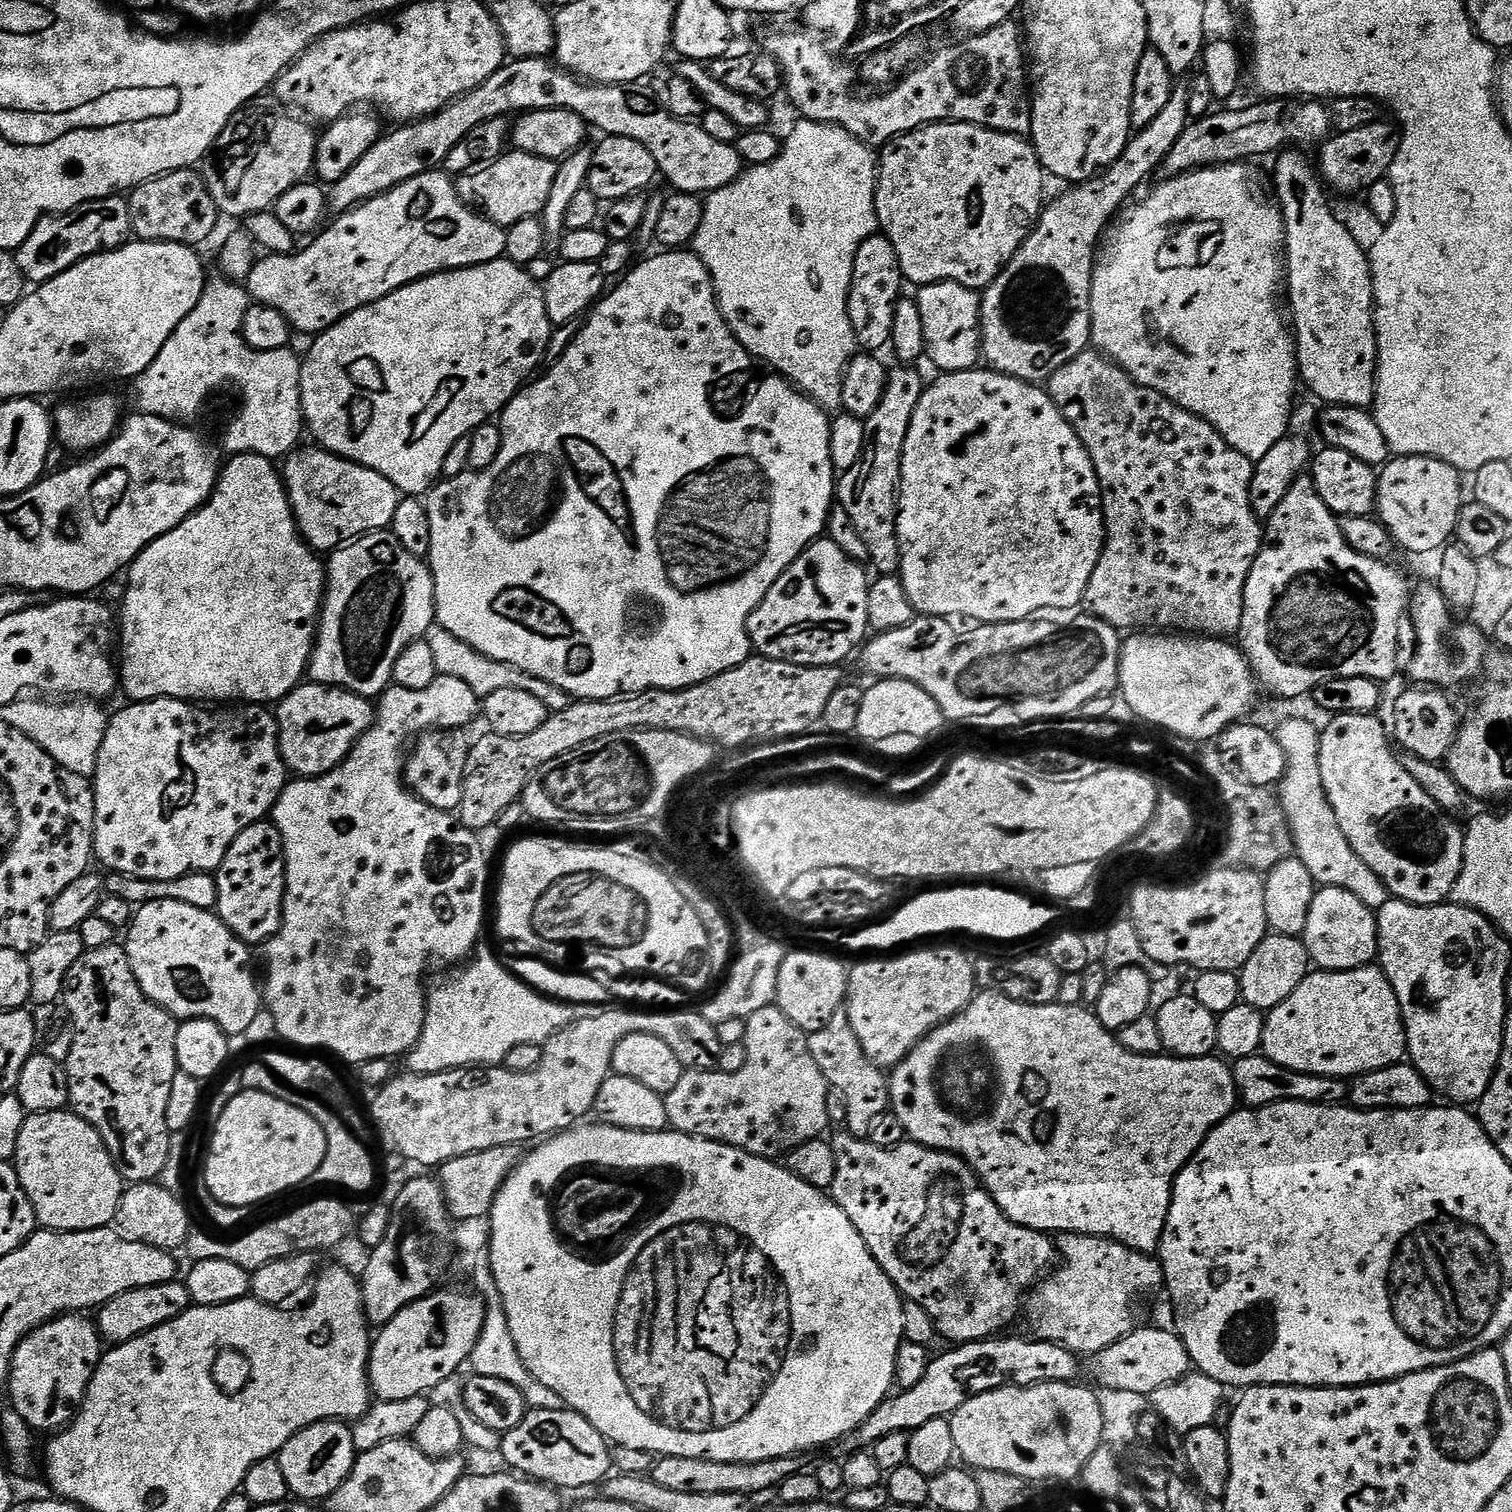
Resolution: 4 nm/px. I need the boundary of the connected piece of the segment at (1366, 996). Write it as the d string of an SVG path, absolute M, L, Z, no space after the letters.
M1379 966L1345 972L1309 971L1298 990L1271 1009L1264 1021L1263 1055L1295 1072L1351 1078L1399 1064L1407 1051L1398 994Z

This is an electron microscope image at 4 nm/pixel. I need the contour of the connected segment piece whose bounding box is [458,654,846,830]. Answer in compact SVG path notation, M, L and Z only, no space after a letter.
M752 654L749 655L748 659L744 660L742 663L740 663L738 666L734 666L730 670L726 670L722 674L718 674L717 676L711 676L710 679L708 679L706 682L702 682L701 684L695 684L694 686L690 686L689 688L652 688L649 690L649 692L633 692L631 694L625 694L622 696L616 696L612 700L576 700L575 702L569 702L568 705L566 706L566 710L562 710L561 712L554 712L548 715L546 718L546 722L542 722L542 726L538 726L538 730L534 730L534 734L522 734L521 736L498 736L495 734L487 734L488 736L484 736L481 738L480 741L477 742L476 745L473 746L472 749L469 750L468 752L468 757L465 758L465 760L462 760L462 767L464 769L464 785L462 786L462 802L460 803L460 807L458 809L458 819L460 823L466 825L468 828L471 828L473 830L481 830L480 828L489 828L491 829L493 825L495 825L497 818L500 817L502 814L502 810L506 810L510 805L517 803L523 797L524 795L524 788L528 784L528 780L530 777L532 777L532 773L536 771L536 769L540 768L545 764L546 762L550 762L554 758L558 758L562 754L566 754L570 750L578 750L578 746L586 746L586 742L594 742L598 738L606 738L606 734L618 734L619 732L632 732L635 730L635 728L657 728L658 730L670 730L671 732L686 732L690 736L697 736L699 740L706 740L711 742L713 745L716 746L721 746L720 744L725 744L726 747L728 748L736 748L739 749L741 746L747 745L749 742L747 740L752 740L757 736L758 739L757 741L760 742L779 742L785 738L795 738L798 736L805 735L809 730L815 729L812 728L821 723L824 718L824 711L826 710L826 702L830 702L830 694L834 694L834 690L838 690L841 686L841 684L845 683L846 676L844 676L844 671L845 669L840 666L829 666L827 668L807 668L806 666L798 666L797 664L791 664L790 662L782 662L781 660L771 660L770 658L766 658L765 656L761 656L759 654Z

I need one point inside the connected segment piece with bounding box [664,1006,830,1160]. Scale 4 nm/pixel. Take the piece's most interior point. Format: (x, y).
(777, 1100)

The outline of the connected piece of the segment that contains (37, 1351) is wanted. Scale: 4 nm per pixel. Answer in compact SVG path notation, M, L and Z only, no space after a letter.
M61 1314L54 1320L49 1320L40 1328L35 1328L28 1337L14 1350L12 1368L8 1371L6 1391L12 1395L11 1411L16 1412L25 1420L28 1427L37 1433L55 1434L61 1428L72 1423L88 1384L100 1365L102 1341L99 1331L91 1319L84 1314Z

